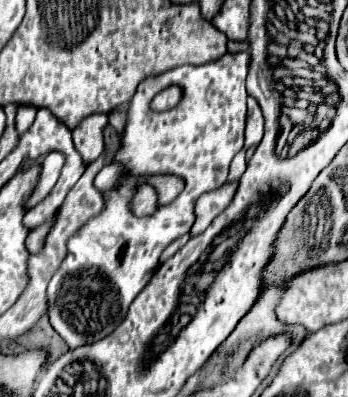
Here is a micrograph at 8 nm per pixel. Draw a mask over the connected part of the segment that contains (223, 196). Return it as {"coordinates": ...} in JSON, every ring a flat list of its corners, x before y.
{"coordinates":[[238,180,226,182,220,188,216,188,216,190,198,198,198,202,196,202,196,222,190,230,192,236,202,234,210,226,210,222,232,202,232,198,236,194,236,188,238,188]]}

